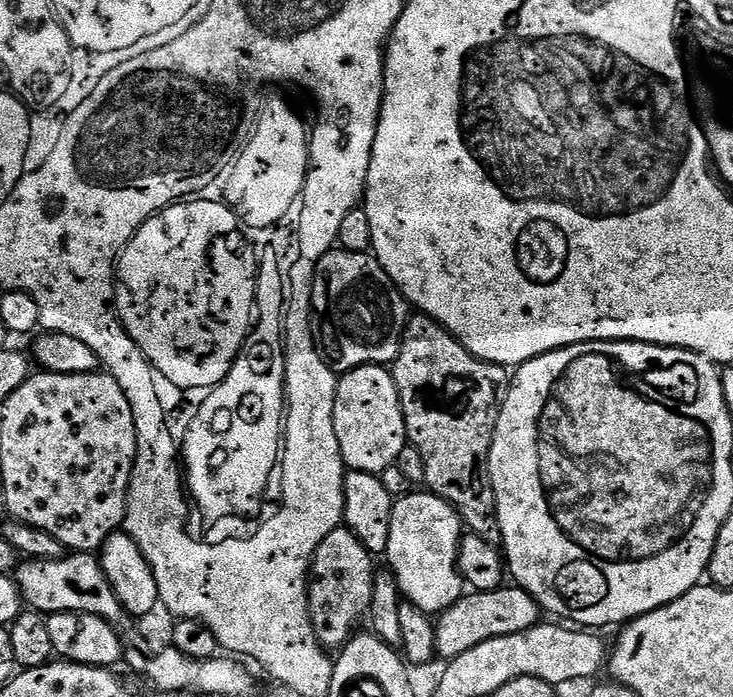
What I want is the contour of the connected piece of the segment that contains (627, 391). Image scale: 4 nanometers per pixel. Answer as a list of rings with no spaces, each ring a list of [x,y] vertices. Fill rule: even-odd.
[[[602,340],[586,344],[586,354],[582,354],[578,362],[564,371],[564,377],[556,383],[556,389],[552,391],[540,419],[538,462],[552,517],[574,543],[582,546],[582,550],[611,564],[657,560],[660,555],[666,554],[666,550],[670,550],[670,546],[680,548],[680,544],[692,536],[692,528],[696,528],[696,520],[700,520],[700,512],[704,512],[708,496],[712,496],[712,488],[716,484],[716,436],[712,436],[712,428],[708,428],[700,416],[688,416],[688,412],[680,412],[676,404],[668,404],[662,391],[663,349],[662,344],[643,344],[637,340]]]

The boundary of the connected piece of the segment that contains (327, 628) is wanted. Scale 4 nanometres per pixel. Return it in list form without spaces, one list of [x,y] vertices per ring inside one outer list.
[[[347,526],[334,529],[318,546],[312,556],[312,570],[308,581],[308,607],[312,609],[312,624],[316,628],[316,636],[321,646],[326,650],[339,650],[348,643],[348,640],[357,631],[360,619],[367,617],[372,610],[372,577],[374,575],[373,557],[358,542],[358,538]]]

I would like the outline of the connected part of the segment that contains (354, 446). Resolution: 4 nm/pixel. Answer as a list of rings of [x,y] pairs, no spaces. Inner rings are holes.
[[[367,364],[343,373],[337,379],[334,434],[338,434],[342,458],[351,471],[381,474],[395,465],[398,454],[402,454],[408,444],[408,431],[396,379],[387,367]]]

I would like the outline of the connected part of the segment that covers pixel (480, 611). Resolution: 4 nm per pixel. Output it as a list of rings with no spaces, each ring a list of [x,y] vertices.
[[[505,586],[493,592],[472,592],[460,597],[459,602],[439,613],[436,626],[436,655],[447,662],[466,654],[466,650],[486,642],[490,638],[502,638],[506,634],[518,634],[541,623],[542,609],[538,601],[519,586]]]

